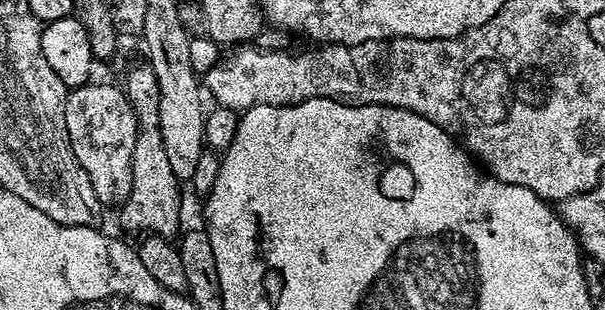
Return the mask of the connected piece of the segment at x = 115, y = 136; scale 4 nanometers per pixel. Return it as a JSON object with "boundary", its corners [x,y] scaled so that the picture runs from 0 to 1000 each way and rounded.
{"boundary":[[[160,258],[121,281],[109,306],[106,400],[126,516],[152,581],[152,619],[159,619],[170,668],[200,668],[212,645],[212,619],[218,619],[218,474],[228,423],[207,287]]]}

